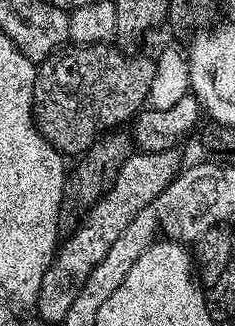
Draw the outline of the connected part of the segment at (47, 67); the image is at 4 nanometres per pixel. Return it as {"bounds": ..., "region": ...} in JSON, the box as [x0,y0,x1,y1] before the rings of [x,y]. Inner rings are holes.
{"bounds":[31,43,155,154],"region":[[[110,43],[71,46],[38,65],[31,113],[35,129],[60,154],[86,152],[100,136],[123,126],[126,120],[134,121],[147,104],[155,60],[147,56],[127,60],[121,49],[111,47],[115,46]]]}

